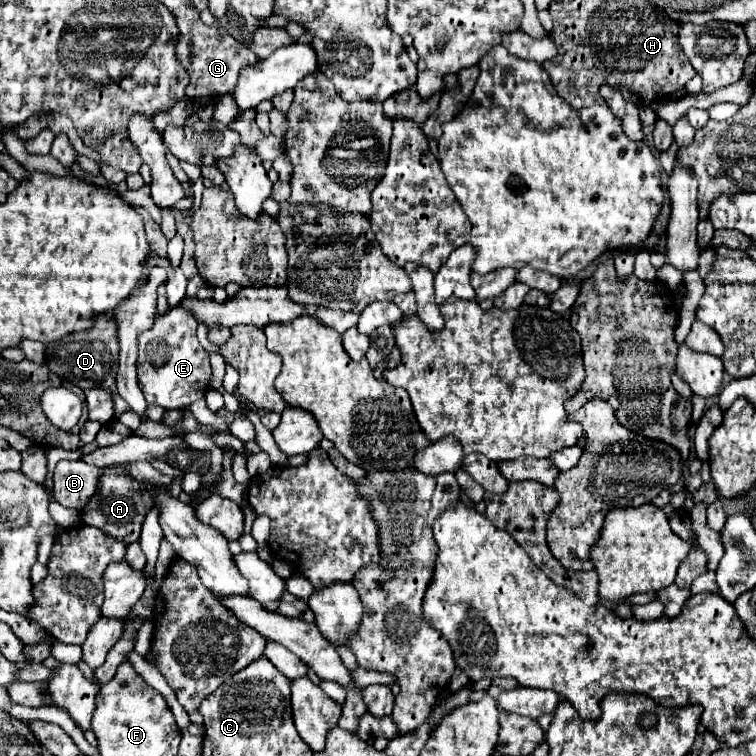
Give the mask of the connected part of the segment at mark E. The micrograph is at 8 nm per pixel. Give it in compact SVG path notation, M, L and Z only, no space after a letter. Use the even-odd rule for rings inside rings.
M174 308L164 316L156 316L154 326L138 336L138 356L160 356L160 366L150 360L138 362L138 384L148 404L158 404L168 410L184 410L194 400L204 398L212 368L208 352L196 338L196 326L198 322L194 322L190 314L182 314L182 310Z

